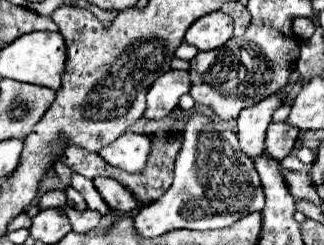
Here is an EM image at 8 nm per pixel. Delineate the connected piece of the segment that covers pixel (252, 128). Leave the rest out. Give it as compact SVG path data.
M294 67L288 85L284 89L280 89L280 93L274 93L272 97L266 97L266 101L258 101L256 105L250 105L250 107L240 111L240 117L236 119L236 123L238 123L238 139L240 139L240 149L248 157L254 159L256 155L264 153L266 127L272 121L272 113L284 103L290 89L298 81L298 77L300 77L300 73Z

